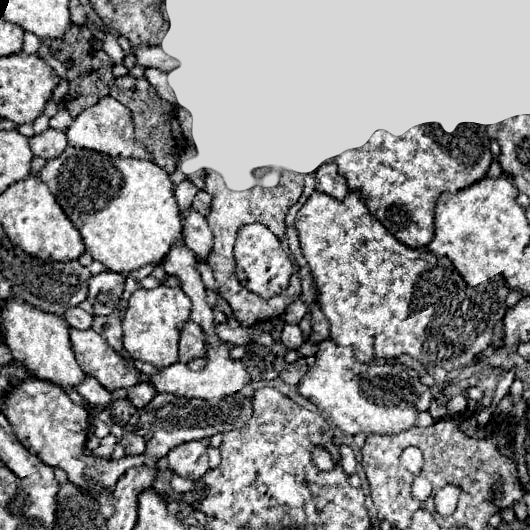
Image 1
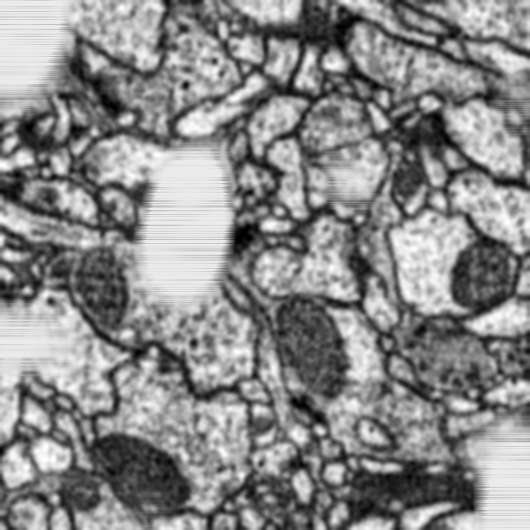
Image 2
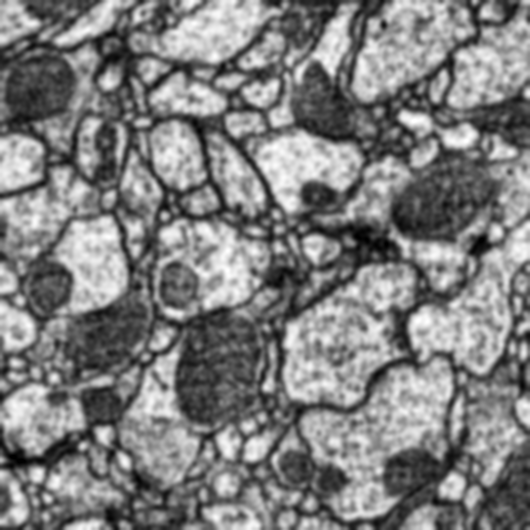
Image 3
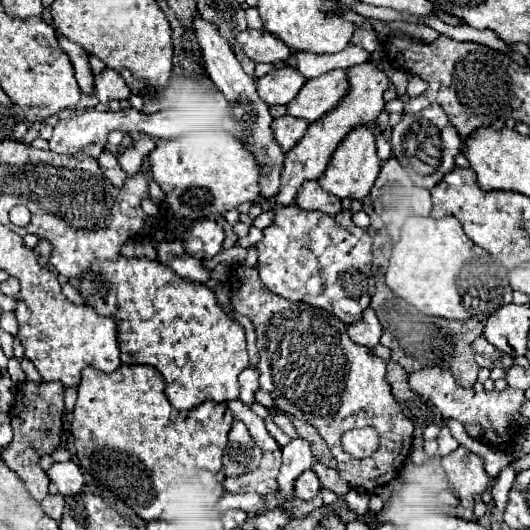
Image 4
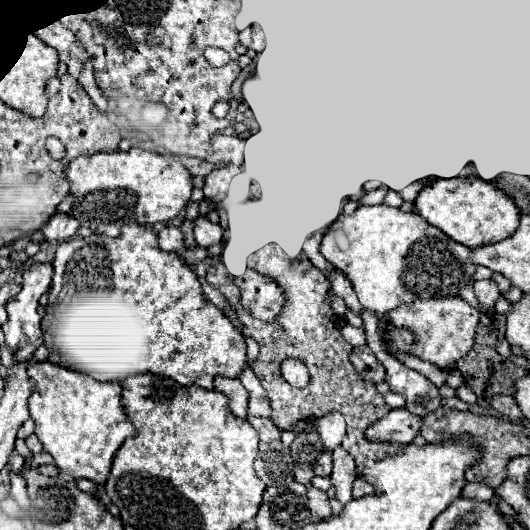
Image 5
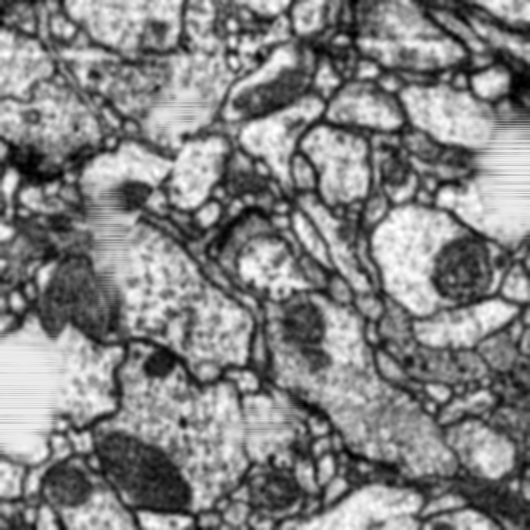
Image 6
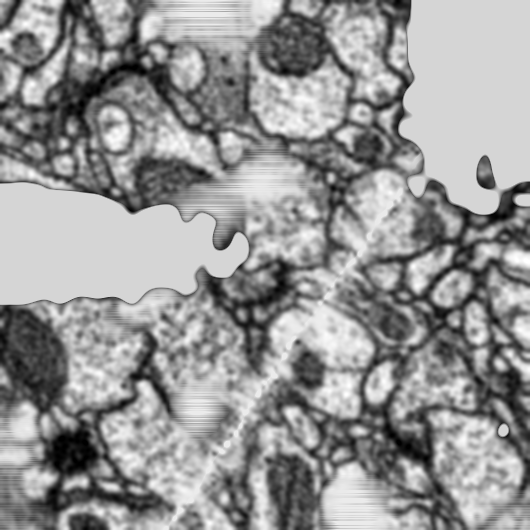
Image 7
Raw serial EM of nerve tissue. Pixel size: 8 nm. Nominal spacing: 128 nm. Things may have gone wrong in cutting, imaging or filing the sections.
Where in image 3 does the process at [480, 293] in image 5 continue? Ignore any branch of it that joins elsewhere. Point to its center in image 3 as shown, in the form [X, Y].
[3, 281]

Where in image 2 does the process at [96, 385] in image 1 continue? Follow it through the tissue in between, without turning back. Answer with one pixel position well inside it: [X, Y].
[381, 97]

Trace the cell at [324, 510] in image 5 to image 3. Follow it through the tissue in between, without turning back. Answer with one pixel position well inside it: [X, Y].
[227, 486]

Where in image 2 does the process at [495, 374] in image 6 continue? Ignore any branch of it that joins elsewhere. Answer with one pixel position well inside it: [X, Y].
[516, 362]

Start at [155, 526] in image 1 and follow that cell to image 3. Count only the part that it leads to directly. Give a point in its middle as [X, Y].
[230, 19]

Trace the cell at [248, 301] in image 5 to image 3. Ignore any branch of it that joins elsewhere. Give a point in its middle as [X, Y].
[202, 265]

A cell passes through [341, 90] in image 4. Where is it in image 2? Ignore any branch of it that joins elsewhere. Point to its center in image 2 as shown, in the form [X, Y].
[280, 117]

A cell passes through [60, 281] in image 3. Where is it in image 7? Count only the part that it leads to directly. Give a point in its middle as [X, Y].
[308, 98]

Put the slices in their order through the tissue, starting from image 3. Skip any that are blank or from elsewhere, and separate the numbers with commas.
3, 4, 7, 2, 6, 1, 5

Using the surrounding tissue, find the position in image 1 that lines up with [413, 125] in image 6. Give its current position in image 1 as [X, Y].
[68, 332]

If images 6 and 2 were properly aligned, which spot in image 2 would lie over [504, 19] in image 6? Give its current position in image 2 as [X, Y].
[482, 37]

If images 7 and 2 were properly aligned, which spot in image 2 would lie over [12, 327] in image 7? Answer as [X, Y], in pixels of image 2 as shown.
[159, 496]

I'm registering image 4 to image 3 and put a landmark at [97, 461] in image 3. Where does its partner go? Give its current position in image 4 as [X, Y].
[432, 461]

